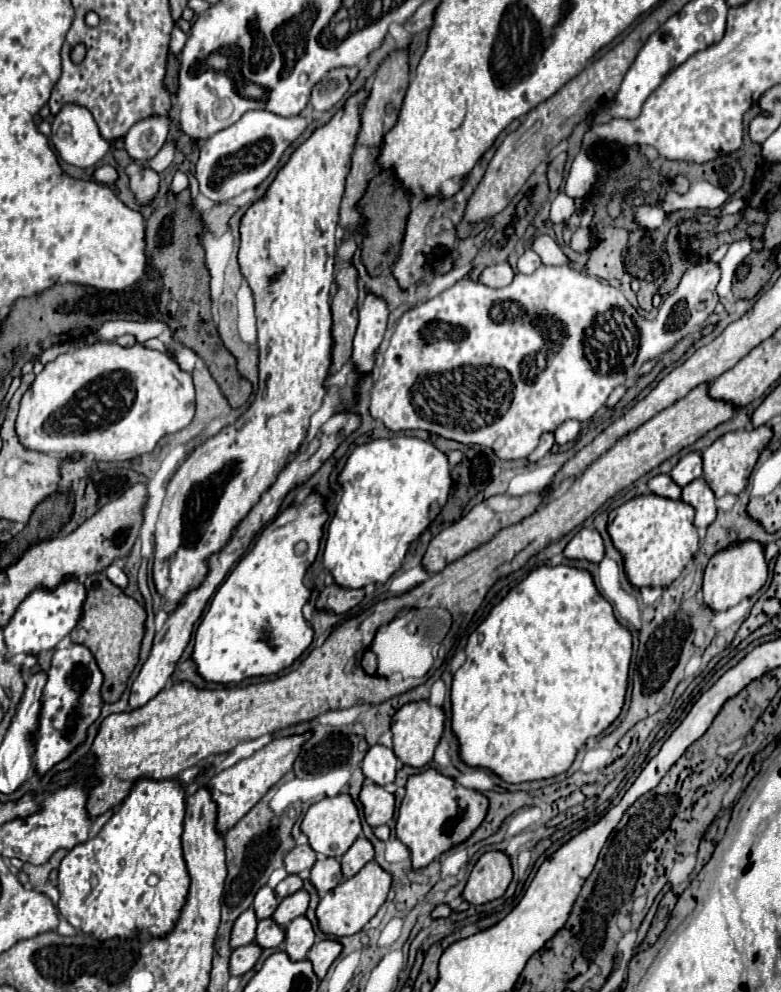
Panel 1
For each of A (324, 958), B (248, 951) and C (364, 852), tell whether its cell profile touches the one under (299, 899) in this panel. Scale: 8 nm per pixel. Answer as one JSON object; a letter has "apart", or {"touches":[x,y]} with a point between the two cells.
{"A":"apart","B":"apart","C":"apart"}

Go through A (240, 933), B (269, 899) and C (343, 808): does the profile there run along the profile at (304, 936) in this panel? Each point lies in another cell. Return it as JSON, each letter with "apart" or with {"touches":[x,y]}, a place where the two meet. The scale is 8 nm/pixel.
{"A":"apart","B":"apart","C":"apart"}

